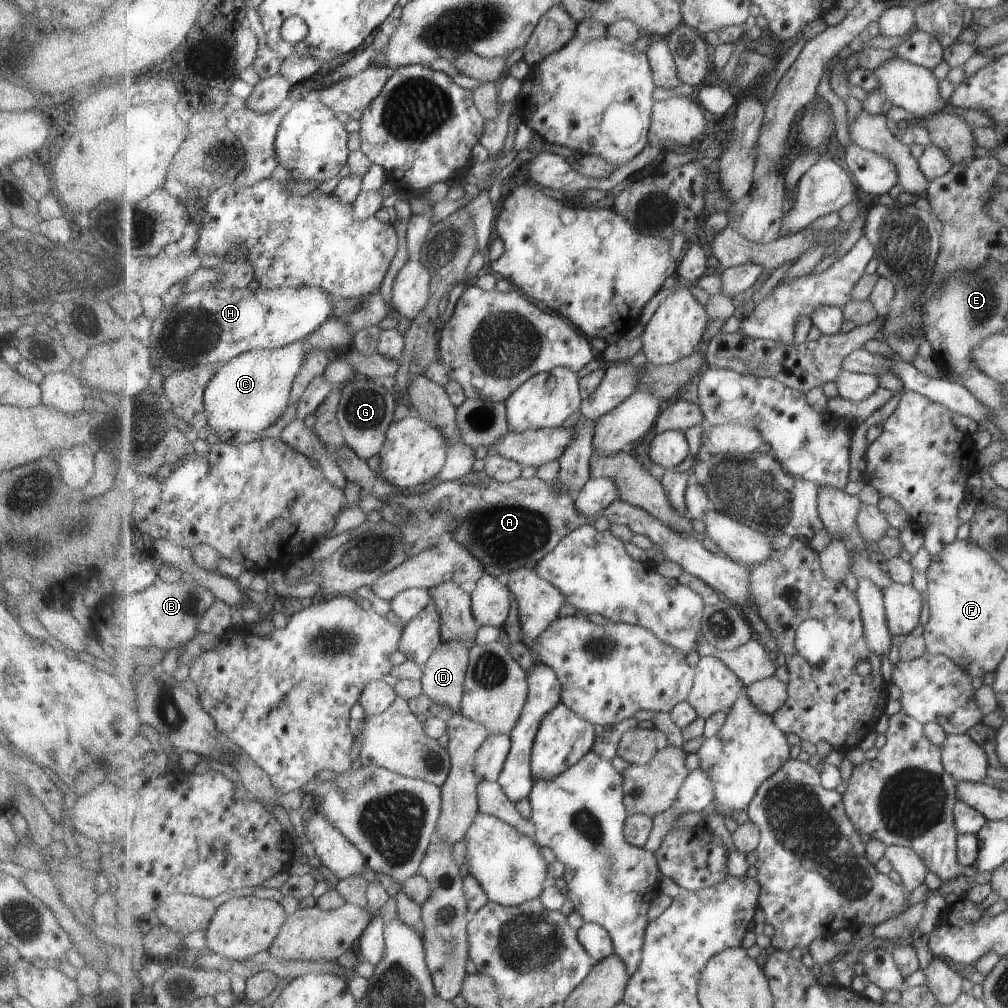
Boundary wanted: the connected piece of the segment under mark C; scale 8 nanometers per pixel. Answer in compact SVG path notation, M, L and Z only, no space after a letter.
M329 319L307 338L287 345L280 349L254 350L243 353L228 362L222 369L216 371L215 376L208 382L204 392L205 410L208 426L211 431L216 431L222 436L237 434L237 432L263 432L275 422L283 418L291 400L291 393L295 378L298 377L302 364L306 361L307 353L315 349L327 349L333 355L334 348L345 348L355 335L349 325L338 319Z

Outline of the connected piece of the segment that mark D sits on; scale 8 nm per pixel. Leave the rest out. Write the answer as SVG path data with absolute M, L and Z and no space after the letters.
M463 641L443 643L423 666L424 694L438 709L459 713L464 697L470 650Z

